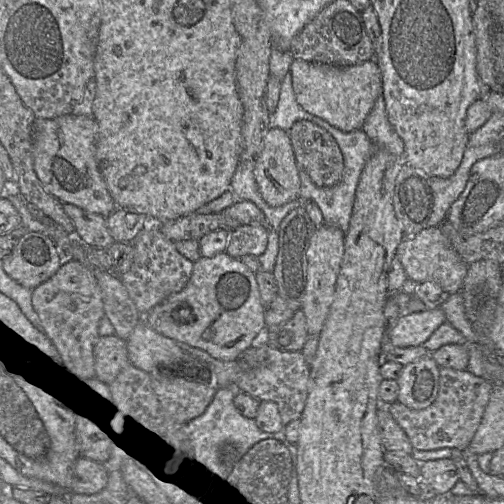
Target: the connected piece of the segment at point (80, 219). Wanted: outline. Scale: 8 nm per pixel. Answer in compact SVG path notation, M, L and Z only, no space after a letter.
M62 203L62 208L74 224L74 236L86 247L106 250L115 242L106 226L106 217L87 212L73 204Z

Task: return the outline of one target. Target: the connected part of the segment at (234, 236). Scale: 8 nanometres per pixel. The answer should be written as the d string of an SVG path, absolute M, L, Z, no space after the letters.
M244 224L230 233L226 252L233 258L244 255L261 255L268 244L268 229L261 224Z

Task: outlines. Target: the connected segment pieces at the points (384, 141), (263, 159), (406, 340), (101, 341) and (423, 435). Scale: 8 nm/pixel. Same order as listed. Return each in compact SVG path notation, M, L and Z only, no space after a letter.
M382 95L376 99L362 126L362 130L375 147L384 148L391 154L399 157L403 156L404 143L388 120Z
M271 128L263 139L260 151L255 157L253 169L258 191L270 206L281 206L300 196L300 176L288 133L280 128Z
M439 307L400 316L389 332L394 346L420 346L446 321L444 311Z
M117 335L99 337L93 350L93 374L111 381L127 364L126 341Z
M440 368L439 389L435 399L424 409L411 409L399 401L384 404L399 426L405 431L413 449L466 449L480 424L494 384L482 376L465 370Z

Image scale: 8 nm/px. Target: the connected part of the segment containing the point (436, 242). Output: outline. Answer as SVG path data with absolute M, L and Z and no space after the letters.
M440 226L427 227L414 236L405 236L396 249L397 258L408 279L421 283L430 280L438 283L444 294L460 291L467 274L468 264L465 263Z

